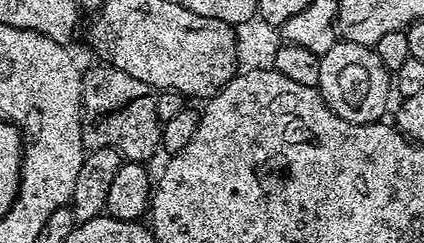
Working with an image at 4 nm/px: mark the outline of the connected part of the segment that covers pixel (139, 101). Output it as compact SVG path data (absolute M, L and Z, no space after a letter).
M96 62L93 68L83 69L81 90L81 138L85 149L112 148L128 162L148 162L158 152L162 121L158 118L157 89L138 82L138 78L130 78L130 74L111 64Z

